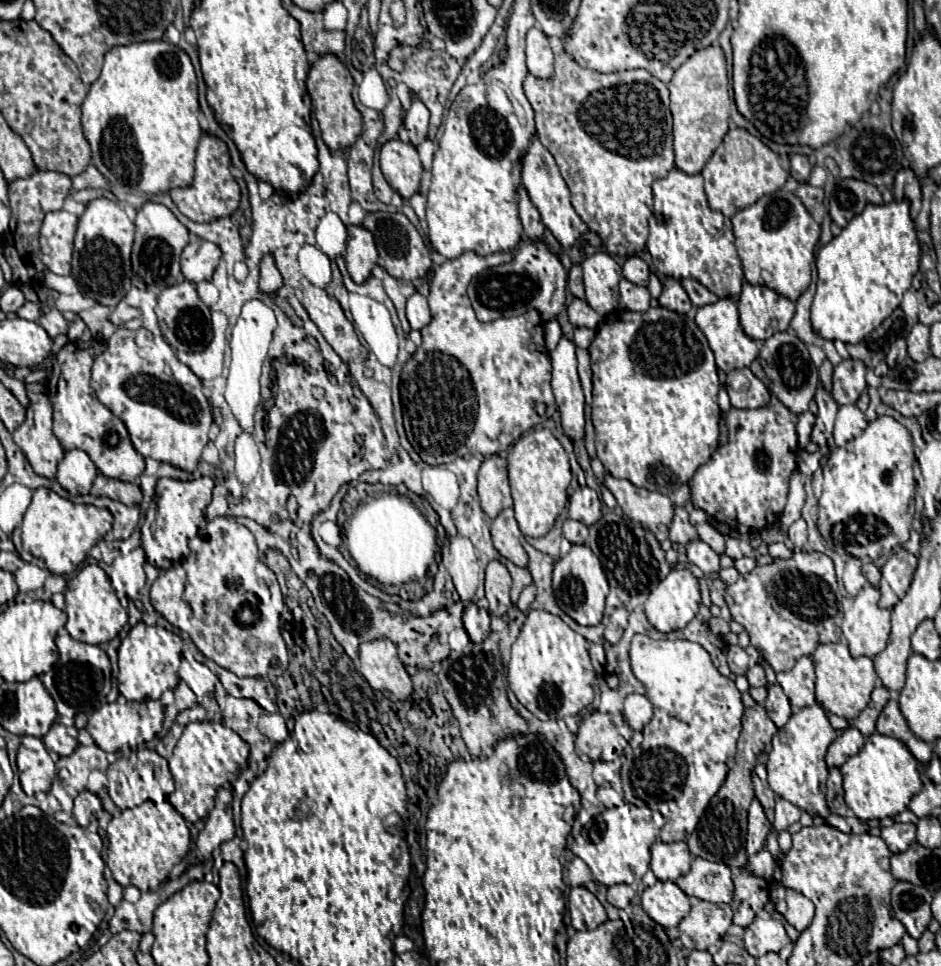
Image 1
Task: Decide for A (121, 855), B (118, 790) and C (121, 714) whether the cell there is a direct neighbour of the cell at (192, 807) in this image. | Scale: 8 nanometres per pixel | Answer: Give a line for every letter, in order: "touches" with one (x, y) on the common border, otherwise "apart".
A: touches (177, 811)
B: touches (172, 778)
C: apart

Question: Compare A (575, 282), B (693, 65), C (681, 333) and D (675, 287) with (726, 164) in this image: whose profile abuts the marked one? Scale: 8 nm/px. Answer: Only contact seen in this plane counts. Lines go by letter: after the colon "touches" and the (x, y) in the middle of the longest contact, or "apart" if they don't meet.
A: apart
B: touches (716, 149)
C: apart
D: apart

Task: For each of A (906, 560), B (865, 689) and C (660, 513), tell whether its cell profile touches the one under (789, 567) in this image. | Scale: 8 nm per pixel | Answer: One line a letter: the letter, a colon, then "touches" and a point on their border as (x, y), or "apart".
A: apart
B: touches (825, 643)
C: apart

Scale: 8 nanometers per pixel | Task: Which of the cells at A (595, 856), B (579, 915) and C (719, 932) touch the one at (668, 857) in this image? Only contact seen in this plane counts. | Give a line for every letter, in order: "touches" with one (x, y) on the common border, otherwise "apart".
A: touches (650, 853)
B: apart
C: apart

